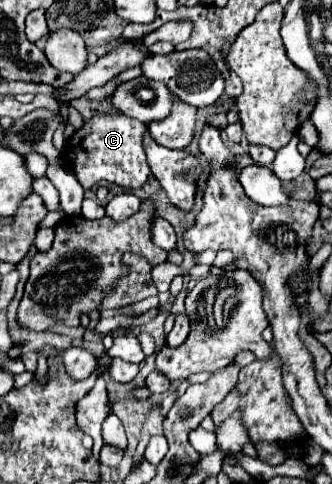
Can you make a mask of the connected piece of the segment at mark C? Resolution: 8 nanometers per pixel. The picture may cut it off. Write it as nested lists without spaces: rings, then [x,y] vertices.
[[[97,114],[91,120],[85,120],[83,126],[67,138],[65,144],[65,166],[73,170],[75,178],[85,190],[99,186],[101,182],[117,184],[121,188],[141,188],[149,176],[149,164],[145,156],[145,124],[125,114]]]

